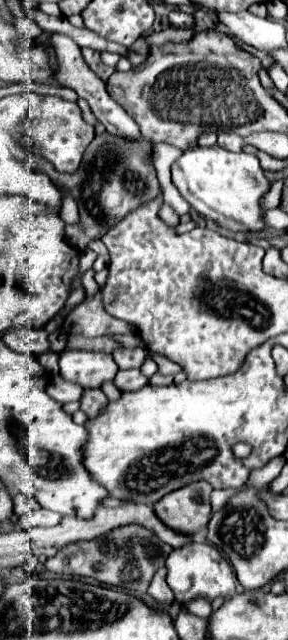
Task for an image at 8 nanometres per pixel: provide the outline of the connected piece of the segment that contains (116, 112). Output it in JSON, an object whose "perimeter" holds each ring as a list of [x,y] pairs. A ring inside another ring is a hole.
{"perimeter":[[[53,34],[51,38],[53,42],[53,48],[55,48],[55,54],[57,54],[57,62],[59,62],[59,68],[57,68],[57,80],[67,86],[67,88],[73,88],[79,98],[85,98],[93,110],[93,114],[97,116],[97,120],[111,132],[111,134],[123,134],[127,138],[139,138],[139,128],[135,124],[135,120],[109,96],[107,88],[105,88],[105,82],[93,72],[89,70],[89,66],[85,64],[83,56],[81,56],[81,48],[69,38],[69,36],[63,36],[63,34]]]}

